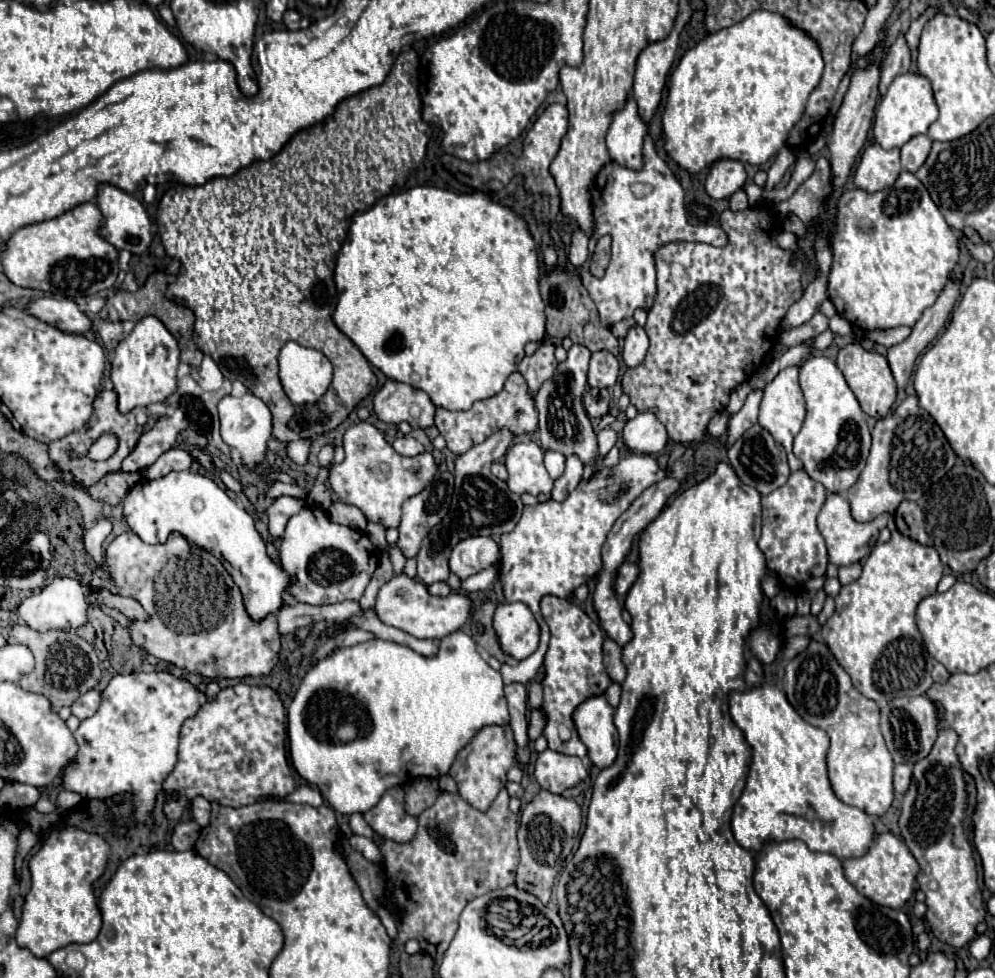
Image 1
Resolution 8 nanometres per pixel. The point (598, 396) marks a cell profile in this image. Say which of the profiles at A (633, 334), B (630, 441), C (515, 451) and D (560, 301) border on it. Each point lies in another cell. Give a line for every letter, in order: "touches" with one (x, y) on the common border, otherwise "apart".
A: apart
B: apart
C: apart
D: apart

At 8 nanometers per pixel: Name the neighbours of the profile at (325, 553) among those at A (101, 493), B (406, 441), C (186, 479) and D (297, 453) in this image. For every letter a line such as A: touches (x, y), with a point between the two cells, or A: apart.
A: apart
B: apart
C: touches (287, 574)
D: apart

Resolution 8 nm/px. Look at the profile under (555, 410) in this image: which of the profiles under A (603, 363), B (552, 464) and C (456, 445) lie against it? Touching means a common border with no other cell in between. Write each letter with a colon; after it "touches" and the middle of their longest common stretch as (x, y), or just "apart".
A: touches (588, 370)
B: touches (557, 452)
C: touches (537, 414)

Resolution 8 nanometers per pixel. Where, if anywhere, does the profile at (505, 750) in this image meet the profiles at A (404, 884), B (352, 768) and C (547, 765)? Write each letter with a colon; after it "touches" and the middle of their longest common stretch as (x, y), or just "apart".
A: touches (477, 808)
B: touches (471, 740)
C: apart

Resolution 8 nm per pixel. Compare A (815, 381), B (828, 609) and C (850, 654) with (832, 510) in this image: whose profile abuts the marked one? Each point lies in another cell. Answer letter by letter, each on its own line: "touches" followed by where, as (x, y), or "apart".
A: touches (836, 492)
B: apart
C: touches (870, 552)

